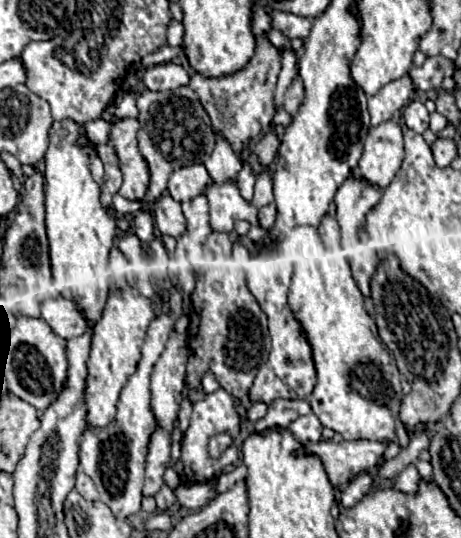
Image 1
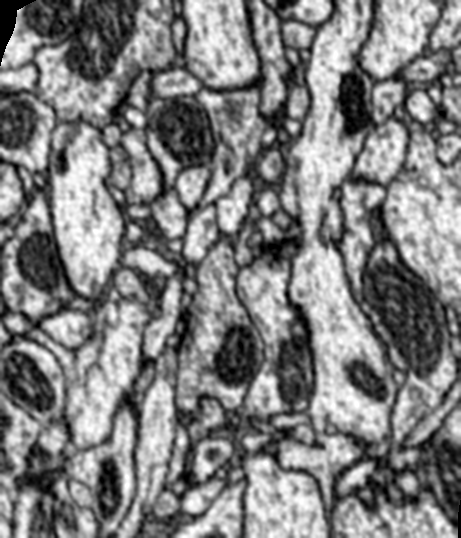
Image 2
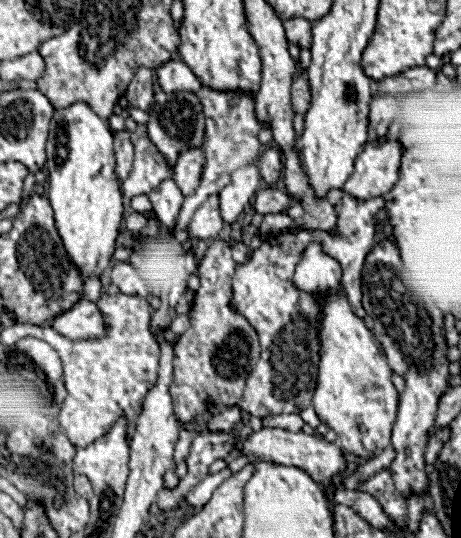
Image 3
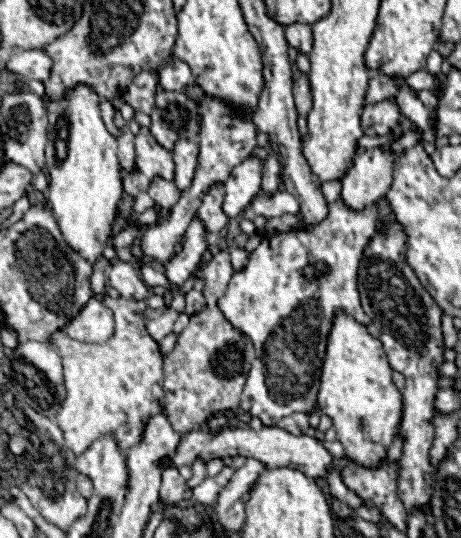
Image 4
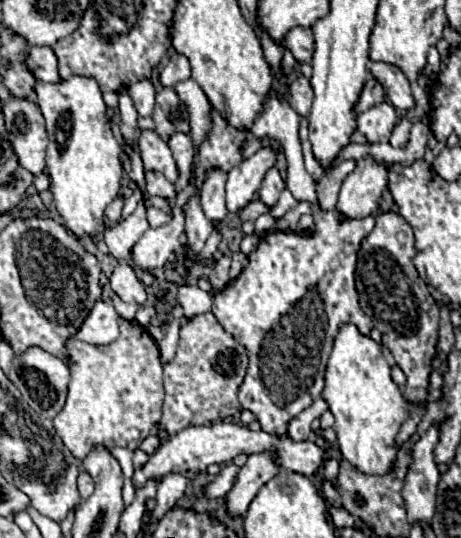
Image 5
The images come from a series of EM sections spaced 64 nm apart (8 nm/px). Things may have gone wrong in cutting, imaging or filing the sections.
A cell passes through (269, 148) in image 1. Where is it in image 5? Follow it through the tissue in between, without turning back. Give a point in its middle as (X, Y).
(272, 187)

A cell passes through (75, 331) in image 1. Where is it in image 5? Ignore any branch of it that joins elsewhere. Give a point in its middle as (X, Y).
(103, 326)

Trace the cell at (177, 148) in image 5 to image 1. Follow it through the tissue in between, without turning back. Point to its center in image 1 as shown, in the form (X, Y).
(192, 181)

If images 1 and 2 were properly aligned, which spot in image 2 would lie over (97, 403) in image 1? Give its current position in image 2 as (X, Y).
(91, 412)

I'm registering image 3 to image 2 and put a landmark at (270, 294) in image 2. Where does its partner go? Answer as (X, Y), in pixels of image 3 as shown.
(270, 286)

